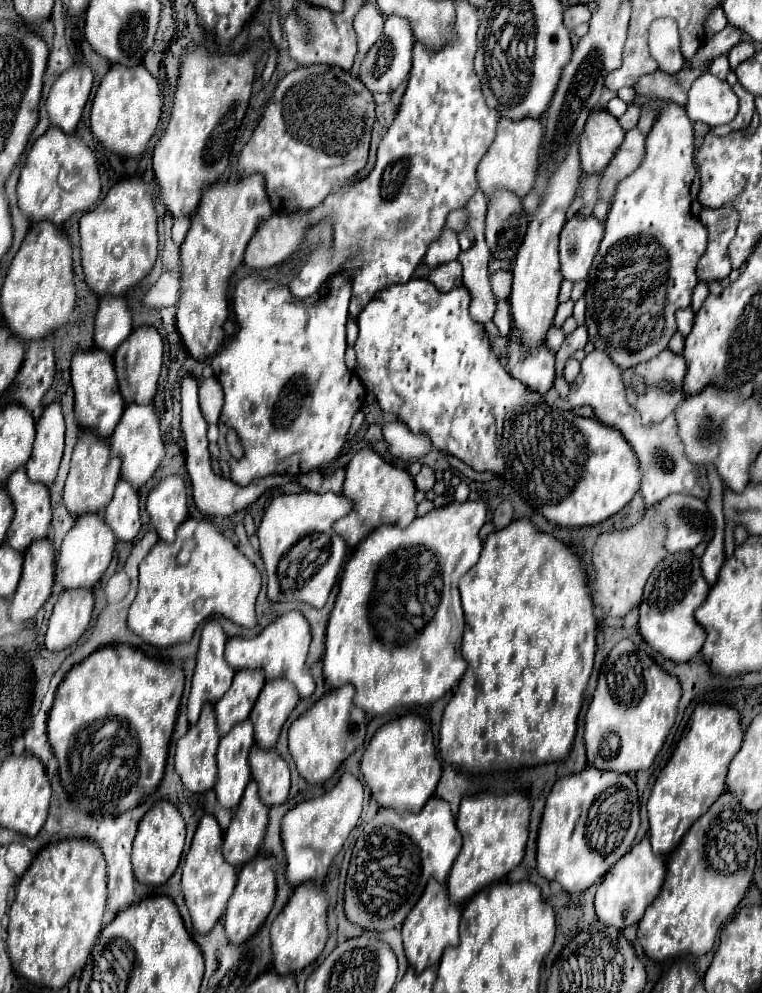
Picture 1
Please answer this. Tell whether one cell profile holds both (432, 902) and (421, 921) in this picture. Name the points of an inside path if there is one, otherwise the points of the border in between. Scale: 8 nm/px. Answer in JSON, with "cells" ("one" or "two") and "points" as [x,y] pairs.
{"cells":"one","points":[[423,922]]}

